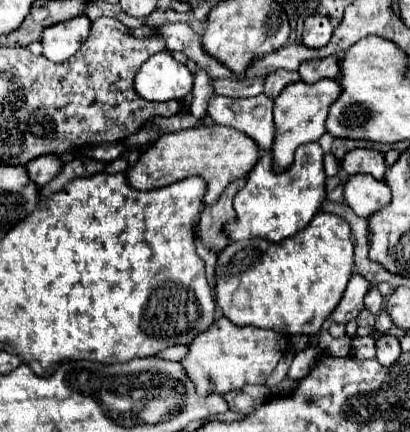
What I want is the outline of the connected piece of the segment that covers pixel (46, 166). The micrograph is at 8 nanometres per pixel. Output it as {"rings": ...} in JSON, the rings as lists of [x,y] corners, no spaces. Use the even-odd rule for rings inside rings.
{"rings":[[[47,154],[47,156],[41,156],[41,158],[35,158],[31,160],[25,168],[27,168],[27,174],[29,178],[37,184],[37,186],[45,186],[47,182],[51,182],[51,178],[55,178],[55,174],[59,174],[63,162],[59,156],[55,154]]]}

